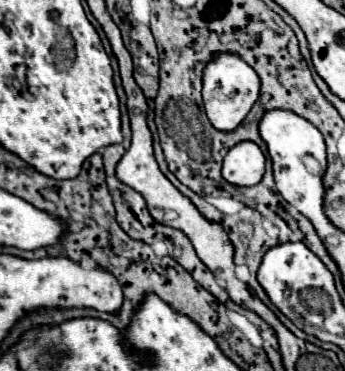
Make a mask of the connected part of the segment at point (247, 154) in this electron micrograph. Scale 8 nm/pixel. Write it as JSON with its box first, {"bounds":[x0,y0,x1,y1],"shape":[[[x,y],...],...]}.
{"bounds":[222,141,264,187],"shape":[[[252,141],[234,145],[224,157],[222,175],[228,183],[238,187],[250,187],[262,181],[264,175],[264,153]]]}

